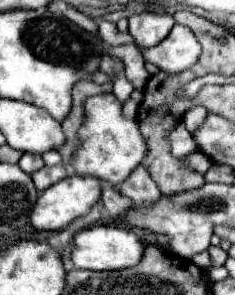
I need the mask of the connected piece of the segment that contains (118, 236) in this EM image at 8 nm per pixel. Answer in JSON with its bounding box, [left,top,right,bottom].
[72,225,144,271]

